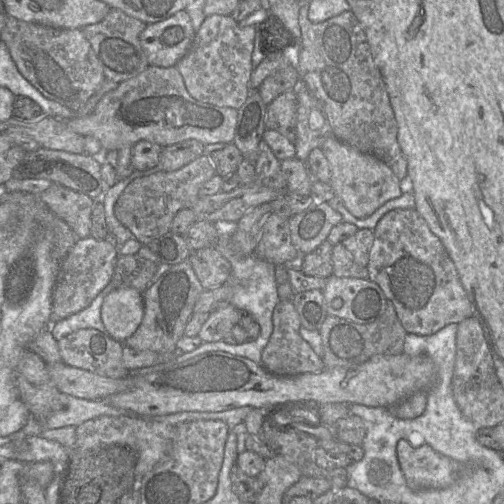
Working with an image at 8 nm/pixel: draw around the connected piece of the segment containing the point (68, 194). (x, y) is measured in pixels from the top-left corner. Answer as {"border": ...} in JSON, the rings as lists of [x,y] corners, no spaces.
{"border":[[[57,183],[42,192],[40,197],[55,215],[71,227],[78,239],[90,236],[92,198]]]}

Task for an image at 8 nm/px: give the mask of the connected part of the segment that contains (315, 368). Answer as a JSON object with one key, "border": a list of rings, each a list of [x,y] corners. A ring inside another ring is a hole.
{"border":[[[280,300],[272,314],[273,331],[261,354],[261,364],[270,373],[278,376],[293,376],[303,373],[319,373],[323,371],[322,359],[301,337],[298,313],[292,300]]]}

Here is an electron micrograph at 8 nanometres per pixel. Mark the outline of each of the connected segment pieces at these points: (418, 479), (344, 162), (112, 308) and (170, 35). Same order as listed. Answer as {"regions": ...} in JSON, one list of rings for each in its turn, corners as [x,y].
{"regions":[[[[400,439],[397,459],[408,487],[412,490],[443,489],[456,480],[457,463],[428,444],[413,446]]],[[[334,136],[327,138],[320,149],[330,165],[330,185],[354,217],[367,218],[386,202],[401,197],[398,178],[375,156],[359,152]]],[[[131,287],[115,288],[103,300],[100,315],[106,333],[124,342],[139,327],[144,314],[142,293]]],[[[181,10],[163,21],[147,24],[139,39],[149,66],[168,68],[186,55],[195,34],[189,15]]]]}

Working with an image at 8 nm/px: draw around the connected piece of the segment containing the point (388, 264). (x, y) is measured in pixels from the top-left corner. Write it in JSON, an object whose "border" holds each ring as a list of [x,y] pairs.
{"border":[[[415,209],[386,213],[373,231],[368,278],[376,283],[395,309],[408,334],[432,335],[449,324],[473,316],[473,308],[446,249]]]}

